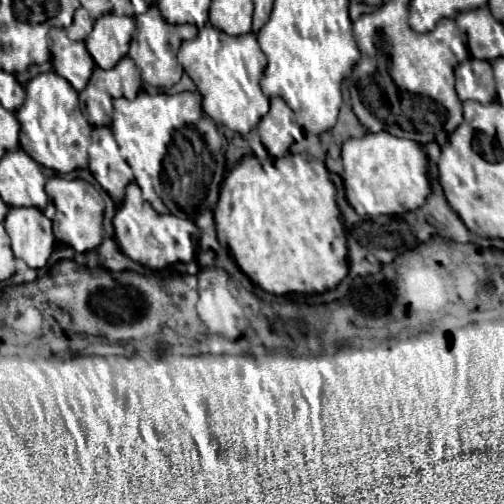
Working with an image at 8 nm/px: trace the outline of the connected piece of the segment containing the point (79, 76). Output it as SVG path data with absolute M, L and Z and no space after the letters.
M65 29L49 31L49 49L53 69L65 77L75 91L83 91L91 73L93 73L93 57L85 49L83 41L71 41Z

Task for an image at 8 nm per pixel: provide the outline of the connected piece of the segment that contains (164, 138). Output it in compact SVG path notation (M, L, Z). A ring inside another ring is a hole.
M141 86L139 91L141 93L138 92L139 95L133 101L129 101L125 97L113 101L115 115L113 115L111 131L115 135L115 141L121 149L121 153L125 155L125 161L133 169L135 181L141 187L145 199L153 205L153 209L157 213L169 213L169 209L163 205L163 201L157 197L157 193L151 185L151 173L161 171L161 161L165 157L165 151L167 151L167 145L171 141L173 131L181 129L183 125L193 125L195 119L203 117L203 109L201 109L203 99L197 91L183 91L183 93L177 93L177 95L167 95L160 89L158 93L147 92L146 87Z

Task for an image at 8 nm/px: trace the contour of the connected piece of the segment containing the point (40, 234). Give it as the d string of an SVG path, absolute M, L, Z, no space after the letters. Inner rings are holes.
M11 207L5 217L5 231L11 239L11 249L17 259L23 259L29 267L45 267L53 253L55 237L51 221L35 207Z

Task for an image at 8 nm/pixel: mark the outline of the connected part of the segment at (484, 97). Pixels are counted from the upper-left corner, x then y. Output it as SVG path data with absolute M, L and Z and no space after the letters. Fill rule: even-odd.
M470 57L455 69L455 88L461 101L473 99L479 103L491 103L496 96L493 69L490 62Z

